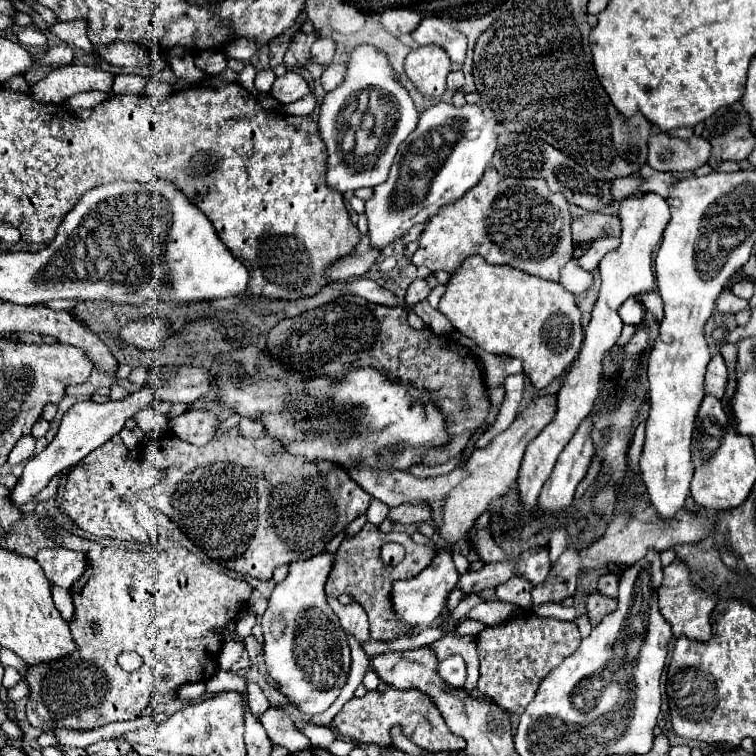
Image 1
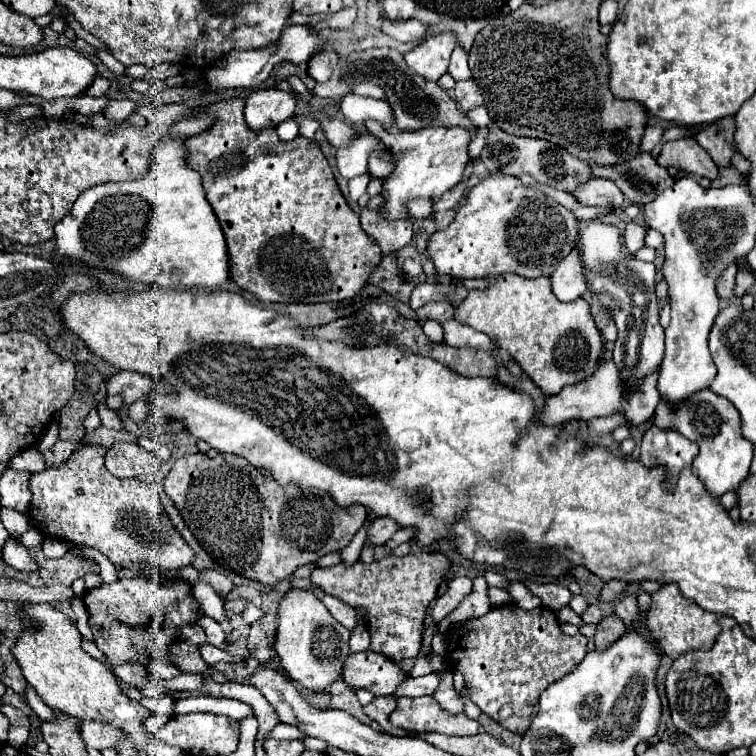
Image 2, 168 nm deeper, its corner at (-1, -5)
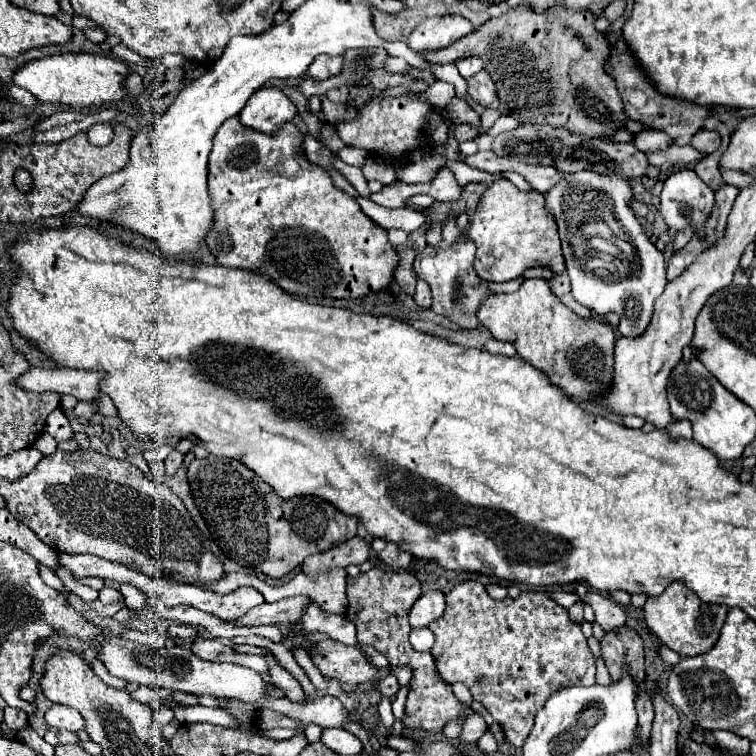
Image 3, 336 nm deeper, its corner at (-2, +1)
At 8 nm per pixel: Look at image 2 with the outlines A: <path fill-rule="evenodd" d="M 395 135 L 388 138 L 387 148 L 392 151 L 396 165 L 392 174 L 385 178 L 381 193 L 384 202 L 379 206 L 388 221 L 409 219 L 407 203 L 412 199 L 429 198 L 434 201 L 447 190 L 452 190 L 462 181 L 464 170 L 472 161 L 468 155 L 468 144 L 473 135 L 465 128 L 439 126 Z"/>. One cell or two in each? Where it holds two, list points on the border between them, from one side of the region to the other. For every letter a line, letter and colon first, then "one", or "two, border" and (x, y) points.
A: one

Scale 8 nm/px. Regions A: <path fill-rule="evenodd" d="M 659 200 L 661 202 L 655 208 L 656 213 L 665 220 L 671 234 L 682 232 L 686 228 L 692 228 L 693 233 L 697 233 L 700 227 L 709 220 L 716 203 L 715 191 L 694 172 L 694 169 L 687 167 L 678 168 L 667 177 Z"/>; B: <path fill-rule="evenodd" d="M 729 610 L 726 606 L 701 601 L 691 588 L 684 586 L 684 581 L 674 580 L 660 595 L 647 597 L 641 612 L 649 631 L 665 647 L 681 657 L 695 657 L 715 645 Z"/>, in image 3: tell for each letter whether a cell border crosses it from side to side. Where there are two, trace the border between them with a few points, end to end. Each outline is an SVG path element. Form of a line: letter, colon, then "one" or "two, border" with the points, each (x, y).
A: one
B: one

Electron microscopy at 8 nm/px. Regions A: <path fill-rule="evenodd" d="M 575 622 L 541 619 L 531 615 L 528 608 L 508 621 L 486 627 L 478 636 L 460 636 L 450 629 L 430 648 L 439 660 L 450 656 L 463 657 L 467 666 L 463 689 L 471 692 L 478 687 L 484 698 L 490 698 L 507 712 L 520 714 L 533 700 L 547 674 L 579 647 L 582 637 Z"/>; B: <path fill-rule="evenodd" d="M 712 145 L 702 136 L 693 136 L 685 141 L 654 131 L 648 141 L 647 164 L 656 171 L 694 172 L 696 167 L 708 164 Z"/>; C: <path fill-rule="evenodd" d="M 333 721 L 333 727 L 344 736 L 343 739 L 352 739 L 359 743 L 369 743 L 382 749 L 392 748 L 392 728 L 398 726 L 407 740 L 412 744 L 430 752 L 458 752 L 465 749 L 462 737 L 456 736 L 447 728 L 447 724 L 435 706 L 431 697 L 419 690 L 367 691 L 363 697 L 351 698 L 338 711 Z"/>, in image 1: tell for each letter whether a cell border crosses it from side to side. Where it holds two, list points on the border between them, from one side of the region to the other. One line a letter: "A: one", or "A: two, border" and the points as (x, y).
A: two, border (476, 636), (478, 656), (477, 686)
B: one
C: one

